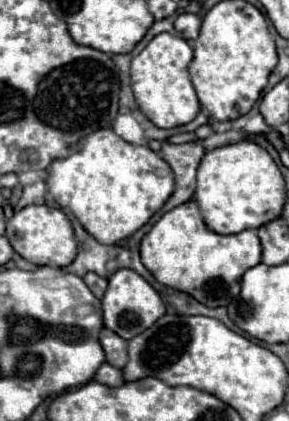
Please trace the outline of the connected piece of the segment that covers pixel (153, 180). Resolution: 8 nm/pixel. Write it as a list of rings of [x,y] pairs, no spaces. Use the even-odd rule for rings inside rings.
[[[106,127],[78,139],[68,157],[54,159],[46,185],[54,201],[60,207],[70,207],[96,241],[112,245],[134,235],[166,203],[174,191],[174,173],[150,147],[126,143]]]

